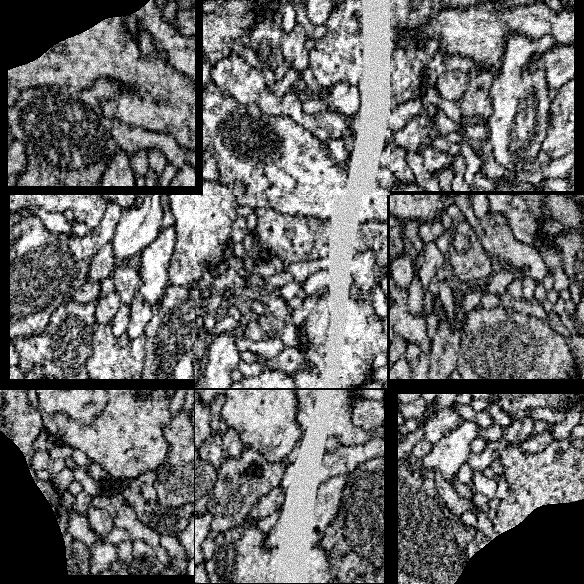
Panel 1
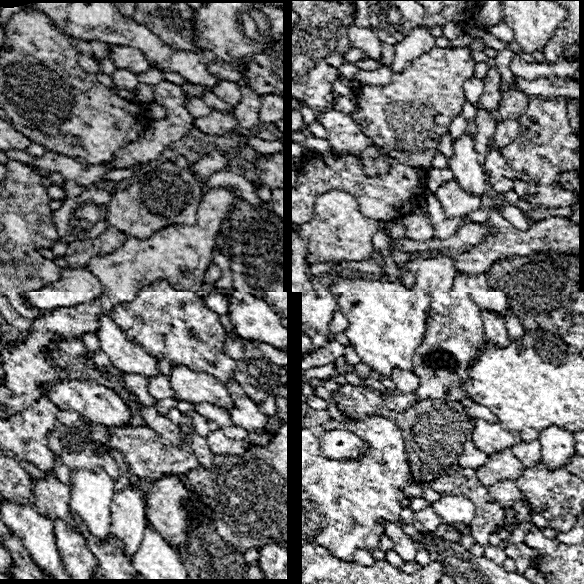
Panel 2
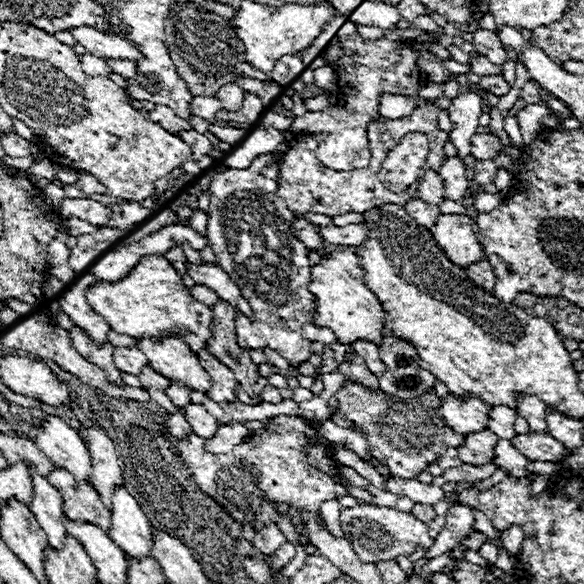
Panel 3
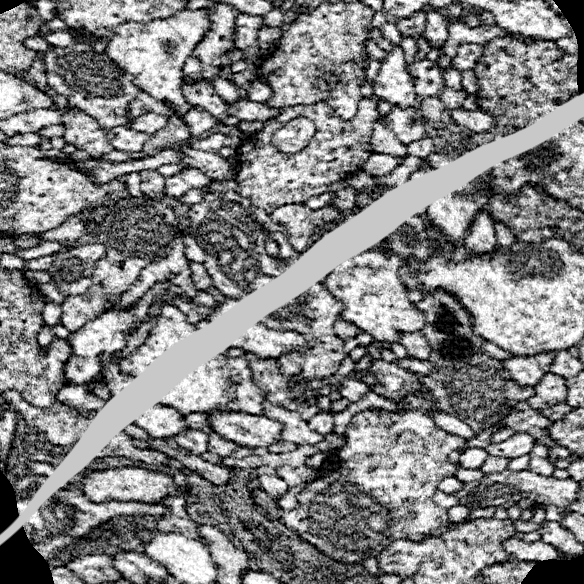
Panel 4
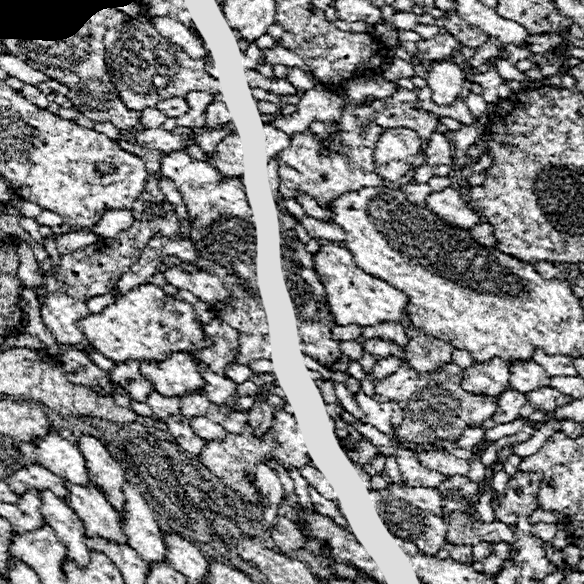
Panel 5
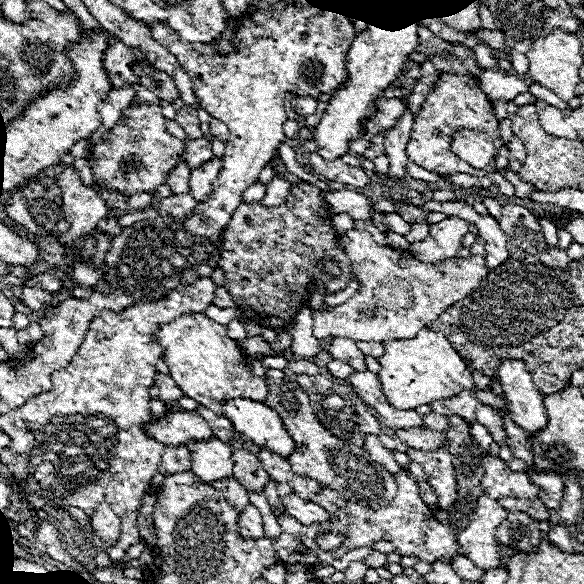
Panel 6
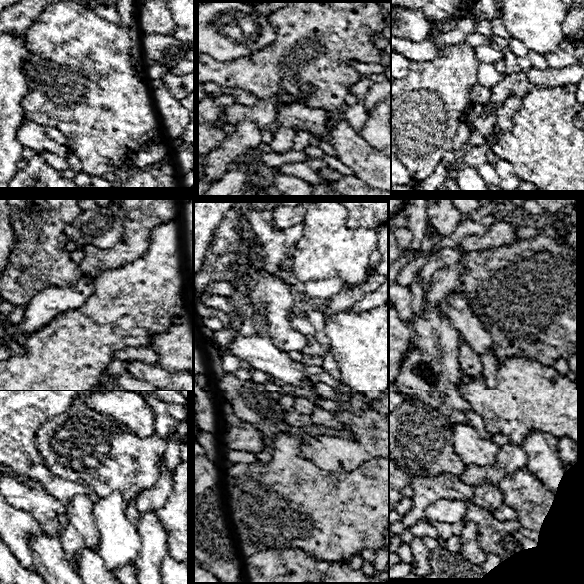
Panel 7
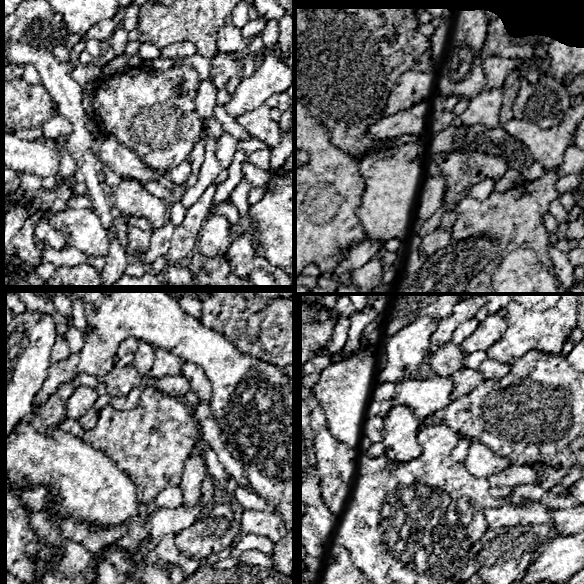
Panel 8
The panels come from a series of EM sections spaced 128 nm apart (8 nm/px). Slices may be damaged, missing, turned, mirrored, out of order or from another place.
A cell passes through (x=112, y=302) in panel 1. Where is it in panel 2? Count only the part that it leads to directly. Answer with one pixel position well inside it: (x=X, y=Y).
(x=220, y=444)

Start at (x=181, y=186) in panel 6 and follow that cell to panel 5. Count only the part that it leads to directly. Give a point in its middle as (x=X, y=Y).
(x=233, y=156)

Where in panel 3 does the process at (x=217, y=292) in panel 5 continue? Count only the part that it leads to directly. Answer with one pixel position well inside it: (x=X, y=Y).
(x=213, y=277)

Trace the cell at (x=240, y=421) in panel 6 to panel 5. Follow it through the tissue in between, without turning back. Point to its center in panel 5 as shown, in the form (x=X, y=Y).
(x=179, y=375)

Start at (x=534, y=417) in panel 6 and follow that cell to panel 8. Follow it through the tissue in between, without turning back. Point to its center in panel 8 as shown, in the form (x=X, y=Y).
(x=415, y=86)

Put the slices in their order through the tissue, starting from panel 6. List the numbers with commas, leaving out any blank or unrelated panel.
6, 8, 1, 7, 2, 4, 3, 5

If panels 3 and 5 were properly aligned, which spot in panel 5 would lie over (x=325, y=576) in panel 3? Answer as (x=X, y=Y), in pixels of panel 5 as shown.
(x=358, y=576)

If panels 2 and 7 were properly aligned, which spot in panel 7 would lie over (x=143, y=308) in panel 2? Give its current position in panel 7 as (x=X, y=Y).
(x=164, y=315)

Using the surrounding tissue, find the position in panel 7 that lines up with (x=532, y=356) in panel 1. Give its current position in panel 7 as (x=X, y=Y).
(x=437, y=99)

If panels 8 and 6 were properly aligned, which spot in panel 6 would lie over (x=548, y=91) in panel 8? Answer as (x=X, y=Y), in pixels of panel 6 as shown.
(x=526, y=534)

